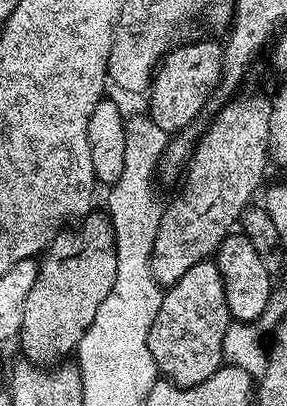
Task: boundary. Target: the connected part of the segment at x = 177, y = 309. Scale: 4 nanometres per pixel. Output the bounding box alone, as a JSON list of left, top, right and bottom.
[148,258,230,388]

